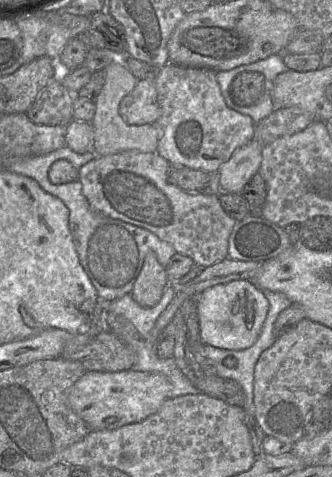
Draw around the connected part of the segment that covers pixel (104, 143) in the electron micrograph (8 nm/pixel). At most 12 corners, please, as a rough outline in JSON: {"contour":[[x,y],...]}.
{"contour":[[121,59],[105,83],[90,122],[97,156],[157,152],[158,121],[130,125],[121,100],[137,83]]}

